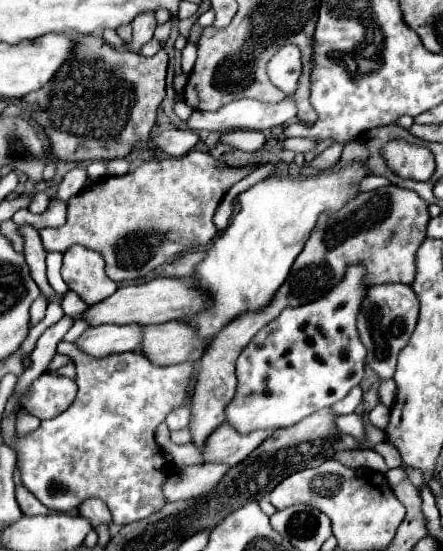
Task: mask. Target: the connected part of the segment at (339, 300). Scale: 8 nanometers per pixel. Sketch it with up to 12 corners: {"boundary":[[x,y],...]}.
{"boundary":[[363,266],[237,360],[225,424],[287,428],[361,382]]}

